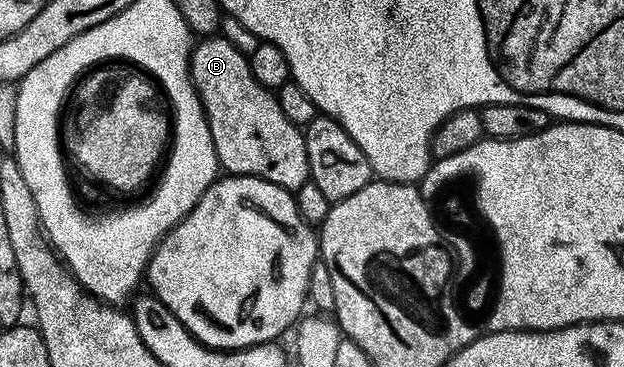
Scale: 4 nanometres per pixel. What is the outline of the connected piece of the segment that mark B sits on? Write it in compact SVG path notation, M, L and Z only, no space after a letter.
M208 36L193 45L190 69L208 117L217 163L229 175L248 174L293 192L309 181L303 129L286 120L275 93L255 78L244 53L223 36Z

